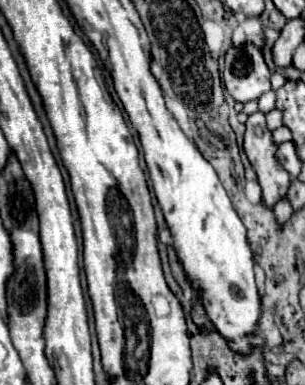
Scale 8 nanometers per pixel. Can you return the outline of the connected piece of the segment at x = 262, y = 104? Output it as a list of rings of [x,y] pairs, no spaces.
[[[271,89],[259,97],[259,111],[269,113],[273,107],[275,107],[275,91]]]

